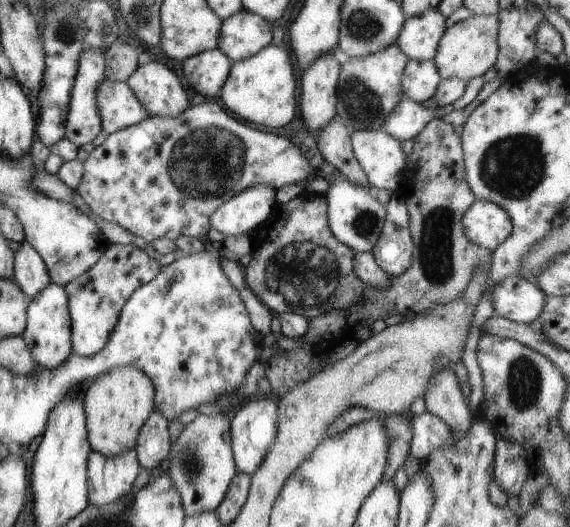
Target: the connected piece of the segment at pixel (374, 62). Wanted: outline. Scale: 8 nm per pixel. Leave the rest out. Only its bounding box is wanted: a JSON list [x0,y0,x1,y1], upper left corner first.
[335,44,409,130]

